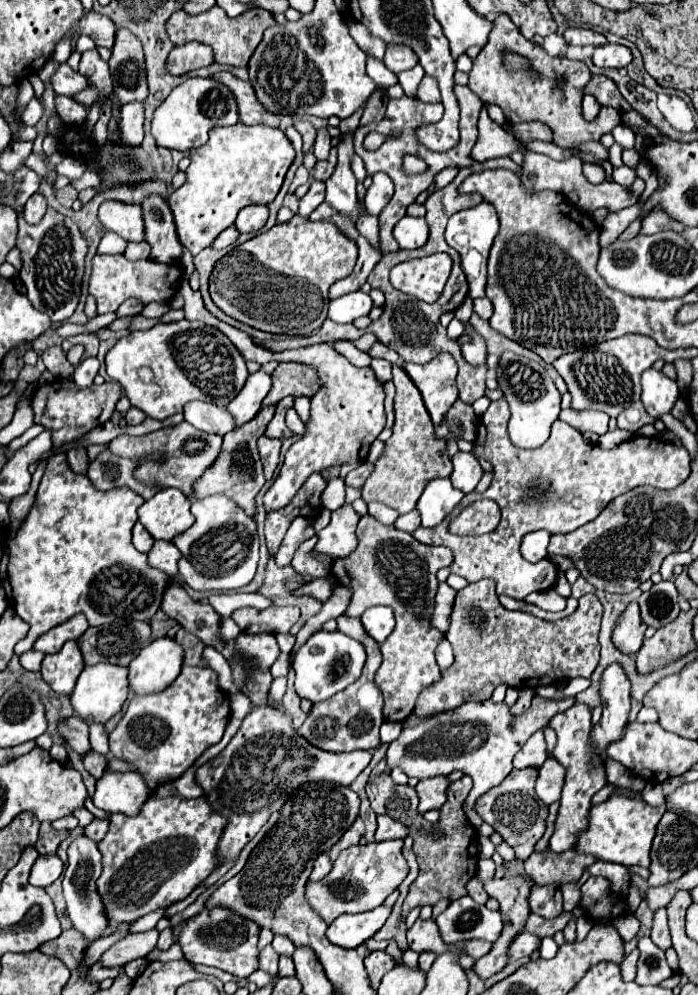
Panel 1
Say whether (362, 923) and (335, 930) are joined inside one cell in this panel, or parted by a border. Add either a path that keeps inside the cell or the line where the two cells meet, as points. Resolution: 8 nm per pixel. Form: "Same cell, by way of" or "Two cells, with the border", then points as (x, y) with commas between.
Same cell, by way of (348, 922)

